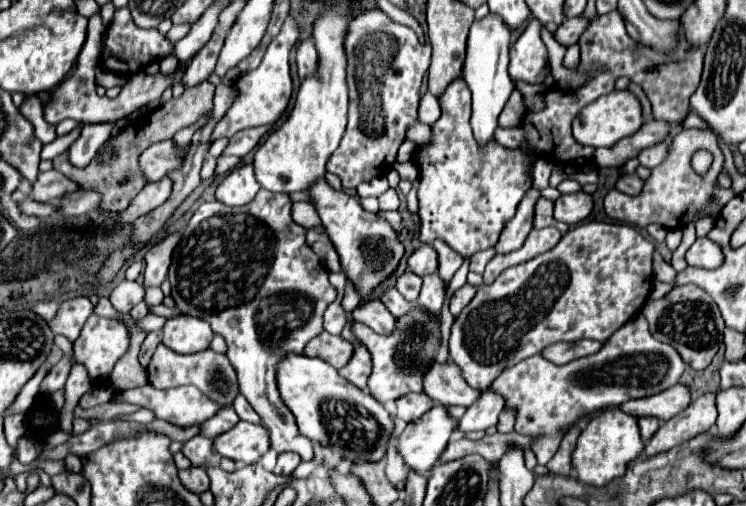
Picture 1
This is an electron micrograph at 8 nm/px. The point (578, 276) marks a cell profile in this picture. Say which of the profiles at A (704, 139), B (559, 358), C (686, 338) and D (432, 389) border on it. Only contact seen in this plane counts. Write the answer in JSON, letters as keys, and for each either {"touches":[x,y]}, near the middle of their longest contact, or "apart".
{"A":{"touches":[625,223]},"B":{"touches":[572,341]},"C":{"touches":[643,304]},"D":{"touches":[463,378]}}

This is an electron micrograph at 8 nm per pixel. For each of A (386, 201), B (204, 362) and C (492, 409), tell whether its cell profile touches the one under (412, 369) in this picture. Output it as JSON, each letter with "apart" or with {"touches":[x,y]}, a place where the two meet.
{"A":"apart","B":"apart","C":"apart"}

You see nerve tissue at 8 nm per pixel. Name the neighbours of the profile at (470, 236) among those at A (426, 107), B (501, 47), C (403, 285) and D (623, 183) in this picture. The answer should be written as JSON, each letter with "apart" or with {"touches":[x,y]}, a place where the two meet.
{"A":{"touches":[439,115]},"B":{"touches":[471,113]},"C":"apart","D":"apart"}

